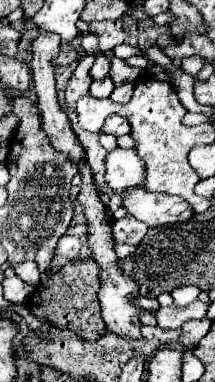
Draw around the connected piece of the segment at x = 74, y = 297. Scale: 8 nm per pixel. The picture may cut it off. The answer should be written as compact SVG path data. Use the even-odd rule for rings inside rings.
M78 259L72 261L70 265L64 265L58 273L50 275L46 283L40 283L32 293L28 307L34 313L34 317L46 319L56 327L70 329L80 339L96 341L104 329L96 293L98 293L98 265L94 265L94 259L86 259L86 261Z

